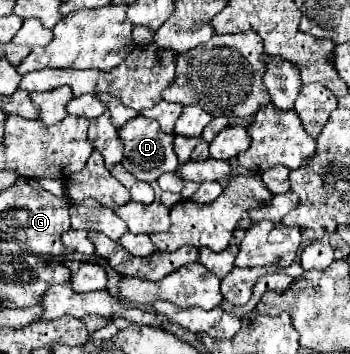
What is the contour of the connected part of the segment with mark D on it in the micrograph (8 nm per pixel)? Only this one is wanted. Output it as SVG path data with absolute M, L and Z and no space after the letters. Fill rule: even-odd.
M139 115L119 129L119 137L125 143L125 157L123 157L121 165L129 173L133 173L137 179L147 181L147 183L157 181L163 191L181 193L183 179L181 179L179 173L175 173L175 169L179 167L179 161L177 161L177 155L173 155L173 139L175 139L173 133L163 133L155 119L147 119L147 117ZM167 171L173 171L173 173L167 173Z

